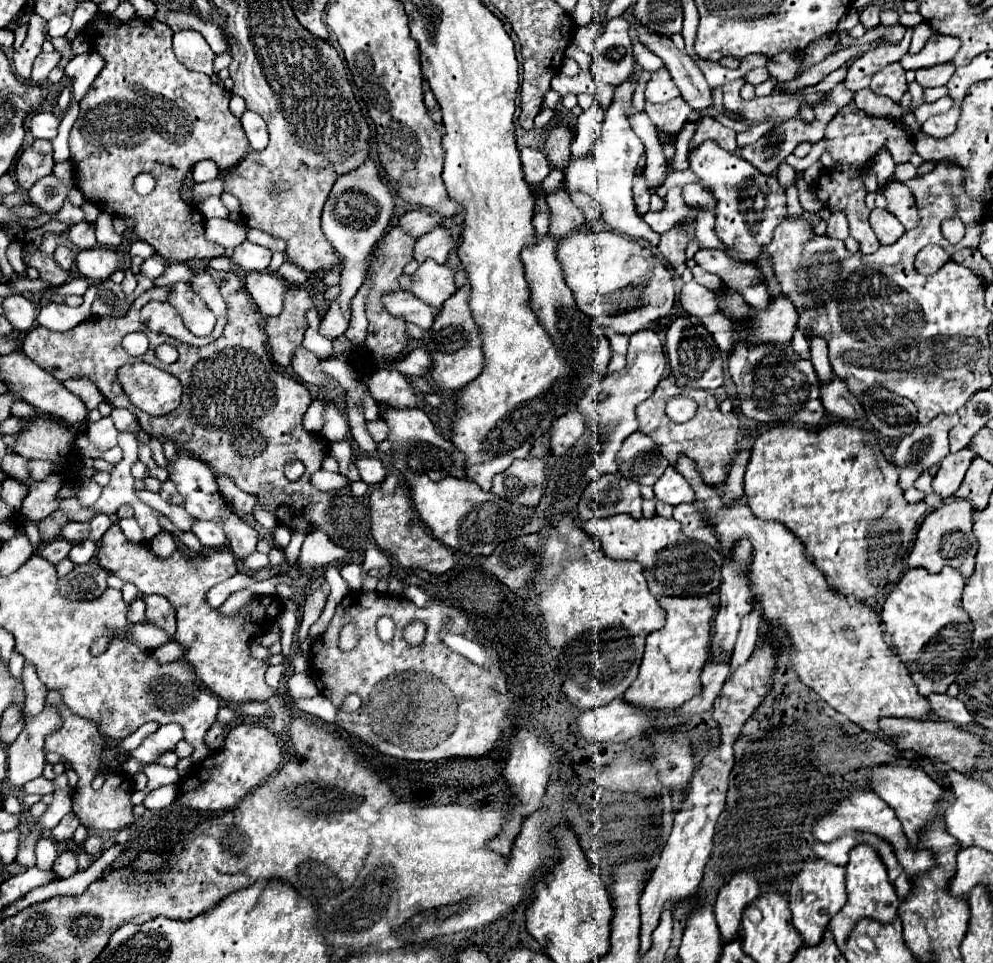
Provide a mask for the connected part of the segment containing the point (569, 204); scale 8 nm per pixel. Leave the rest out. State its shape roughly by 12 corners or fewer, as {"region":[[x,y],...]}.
{"region":[[565,189],[549,193],[549,235],[563,239],[585,215]]}

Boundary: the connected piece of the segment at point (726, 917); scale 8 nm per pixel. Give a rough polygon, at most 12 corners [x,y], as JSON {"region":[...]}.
{"region":[[735,873],[719,889],[715,917],[729,943],[739,935],[743,909],[759,895],[759,881]]}

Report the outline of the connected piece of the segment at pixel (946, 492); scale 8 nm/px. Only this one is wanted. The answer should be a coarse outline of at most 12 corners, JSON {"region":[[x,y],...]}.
{"region":[[969,447],[949,453],[933,479],[945,499],[959,489],[977,453]]}

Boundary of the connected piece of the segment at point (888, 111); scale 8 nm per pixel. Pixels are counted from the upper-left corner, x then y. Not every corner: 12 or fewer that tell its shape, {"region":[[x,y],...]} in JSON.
{"region":[[859,89],[853,99],[867,115],[901,119],[901,105]]}

